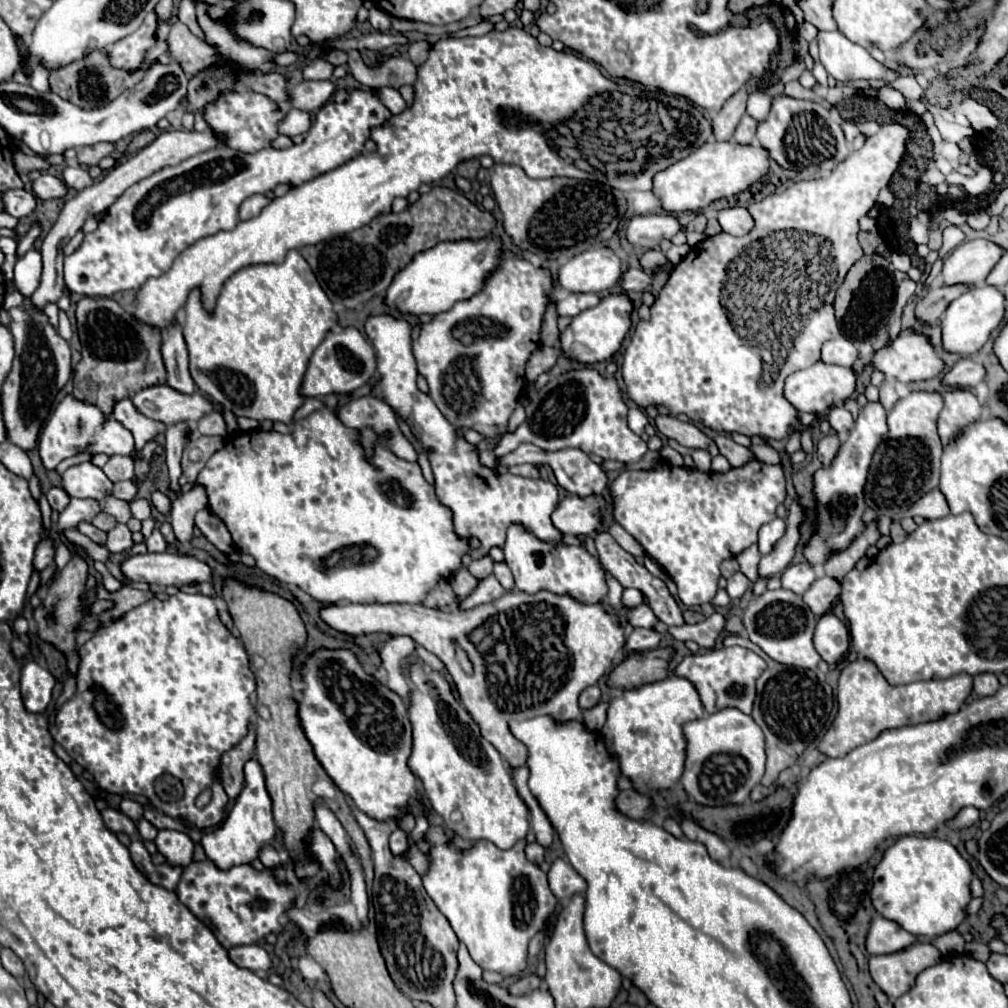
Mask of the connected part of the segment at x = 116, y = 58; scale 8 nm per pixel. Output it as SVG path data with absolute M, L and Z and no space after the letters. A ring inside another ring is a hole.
M150 11L144 19L144 23L130 33L128 37L120 39L118 43L114 43L108 49L108 57L110 57L110 65L116 69L124 69L124 71L136 71L142 67L146 49L150 49L156 43L156 13Z

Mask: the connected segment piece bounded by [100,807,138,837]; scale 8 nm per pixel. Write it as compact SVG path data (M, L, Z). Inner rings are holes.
M106 807L106 809L102 809L100 811L100 815L102 815L102 821L104 821L104 825L112 831L112 833L126 833L126 835L138 835L138 829L136 829L136 823L132 821L132 819L128 819L126 815L122 815L120 811L116 811L116 809L110 809L110 807Z

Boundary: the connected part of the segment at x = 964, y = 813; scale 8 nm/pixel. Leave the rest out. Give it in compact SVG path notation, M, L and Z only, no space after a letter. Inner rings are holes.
M964 807L954 819L952 819L952 825L958 827L958 829L964 829L964 827L970 827L978 823L978 809L976 807Z

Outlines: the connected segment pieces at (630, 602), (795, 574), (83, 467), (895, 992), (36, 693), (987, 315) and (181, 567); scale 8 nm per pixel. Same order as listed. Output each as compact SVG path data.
M624 589L622 601L624 601L626 607L636 607L636 605L642 603L642 593L638 589Z
M798 563L798 565L790 565L780 581L782 581L782 587L796 593L796 595L802 595L806 591L806 587L810 587L810 583L814 583L816 575L814 575L814 569L806 563Z
M90 461L68 467L62 473L62 485L70 497L80 499L104 499L112 493L112 481L104 475L100 467L96 467Z
M914 943L898 953L870 957L870 975L890 1001L896 1001L914 987L918 973L940 959L942 953L932 943Z
M26 663L20 671L20 691L24 699L24 707L28 713L42 713L50 699L54 689L54 677L48 669L40 667L38 663Z
M990 285L984 287L974 287L966 293L962 293L958 299L954 299L946 311L944 317L940 319L942 327L942 347L948 353L960 353L960 355L972 355L976 353L990 337L990 333L1002 323L1004 319L1004 299L1002 291Z
M176 553L126 555L120 563L124 579L132 583L156 583L164 587L184 587L192 581L210 581L210 567L196 557Z

